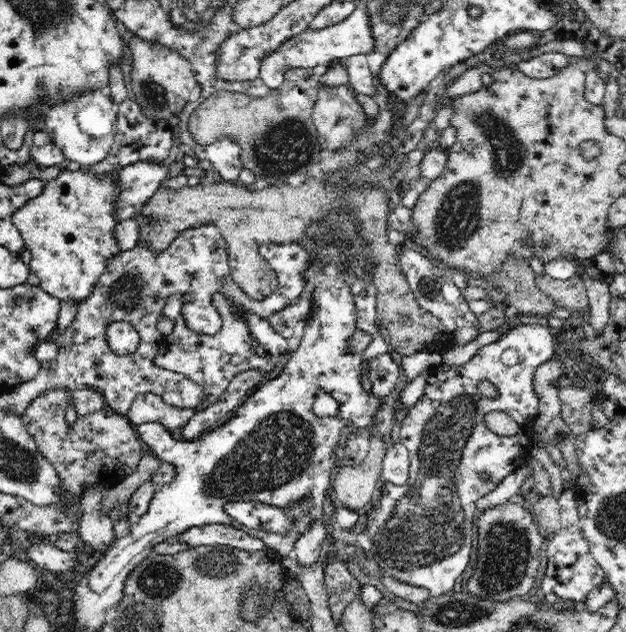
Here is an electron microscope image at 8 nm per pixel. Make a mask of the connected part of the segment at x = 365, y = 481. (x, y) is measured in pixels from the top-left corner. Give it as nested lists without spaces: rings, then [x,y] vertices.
[[[374,432],[369,438],[370,447],[363,463],[355,467],[343,464],[330,490],[337,504],[357,513],[365,512],[371,506],[371,497],[381,478],[382,463],[387,451],[379,432]]]

